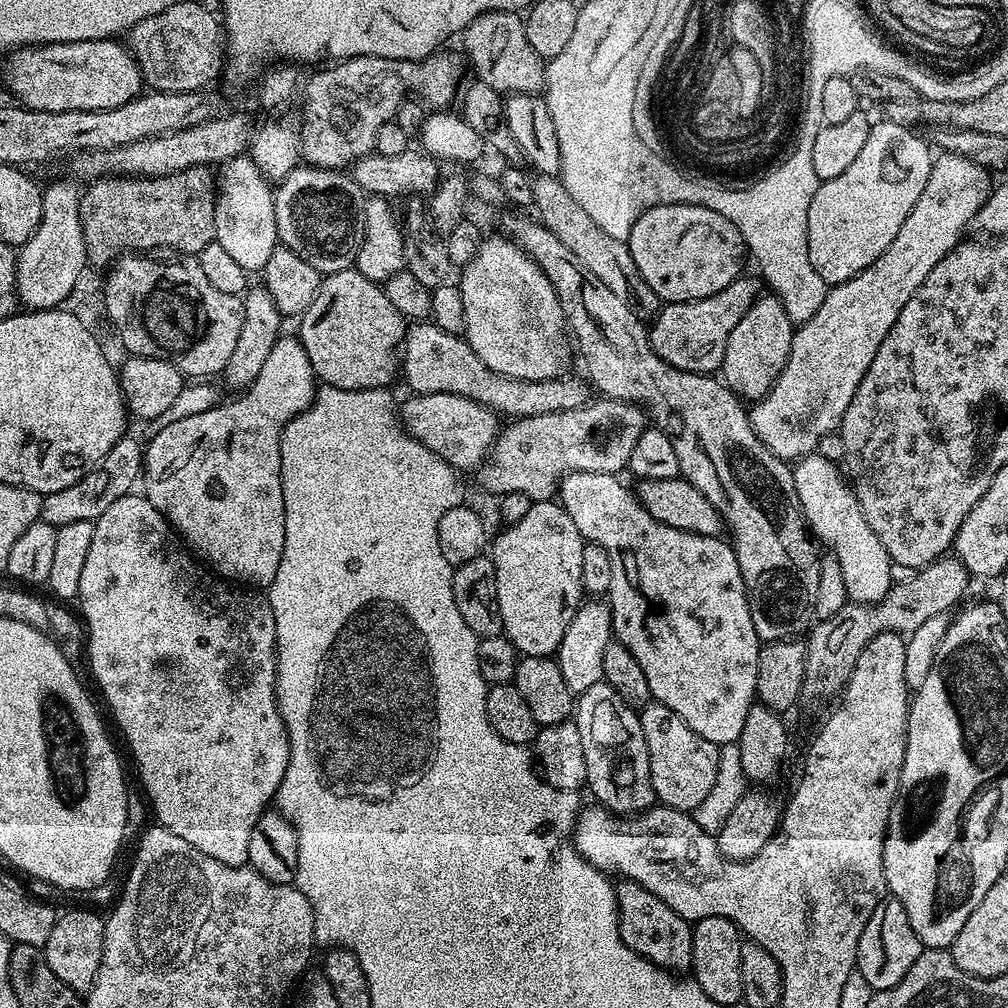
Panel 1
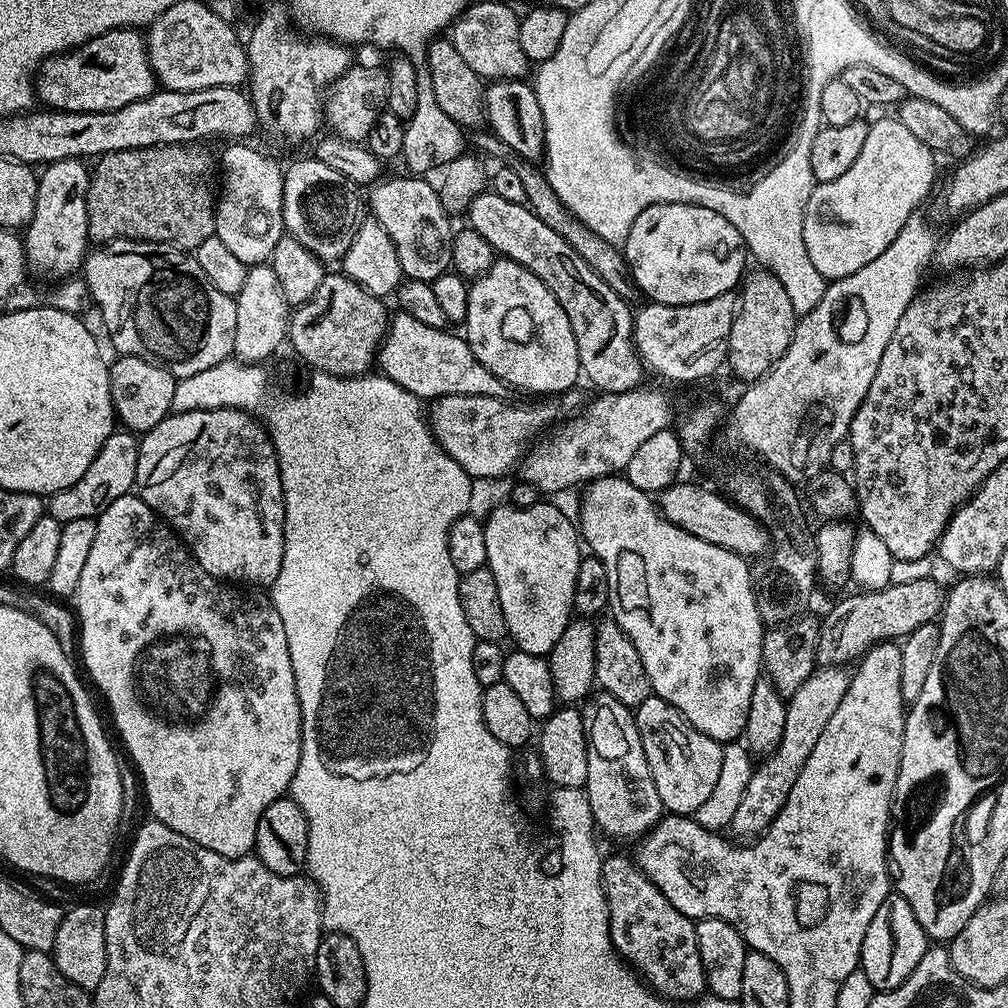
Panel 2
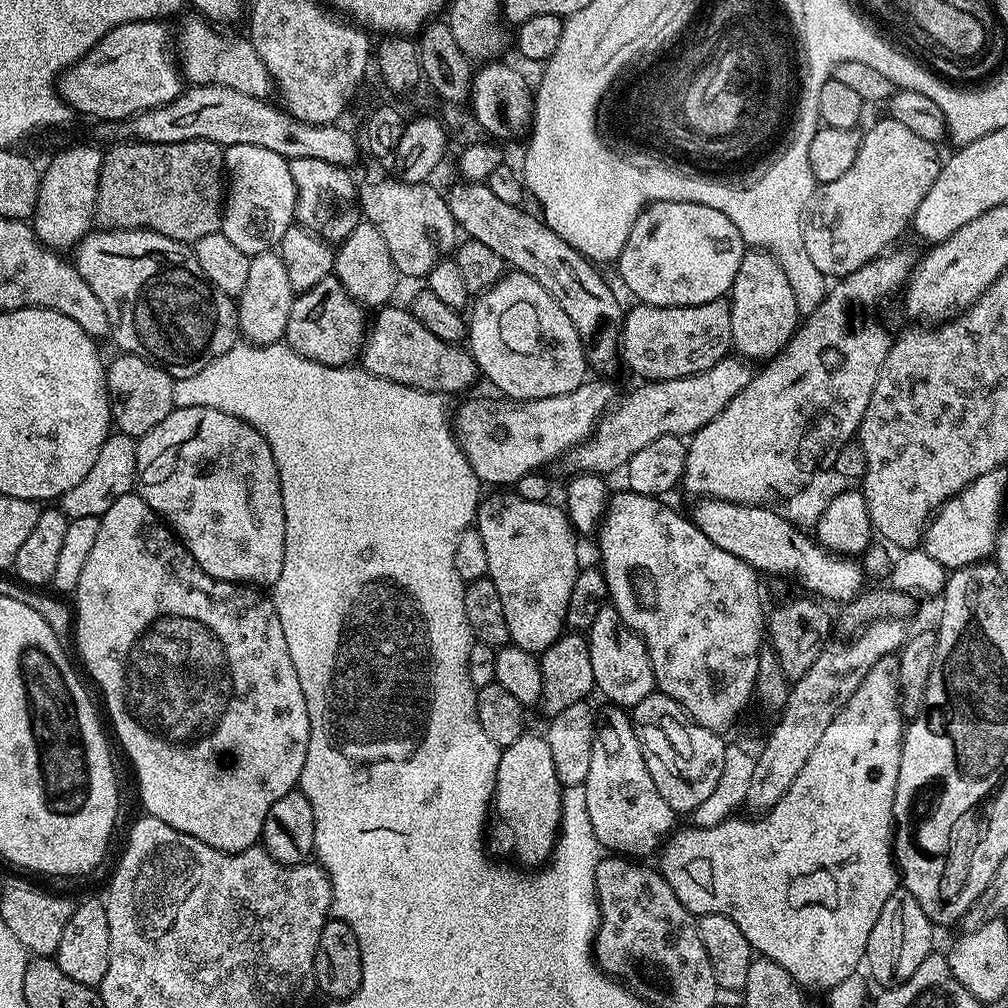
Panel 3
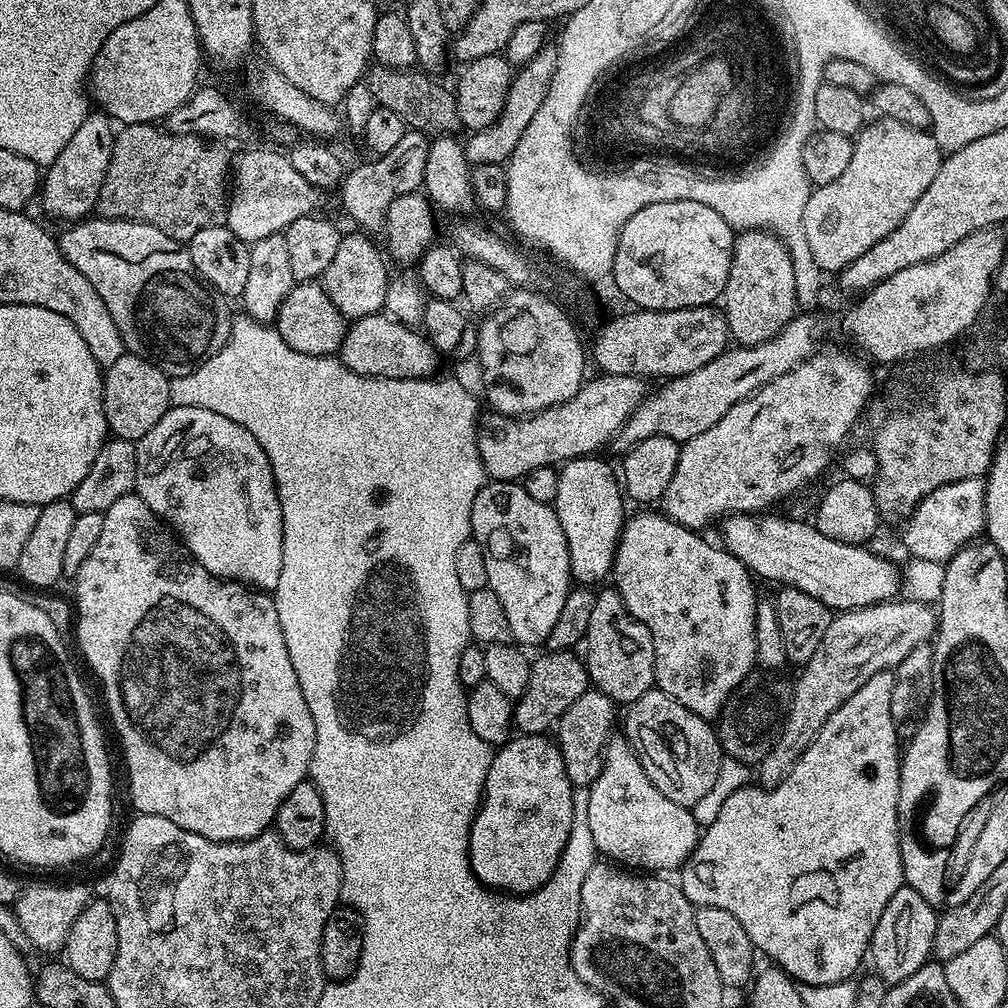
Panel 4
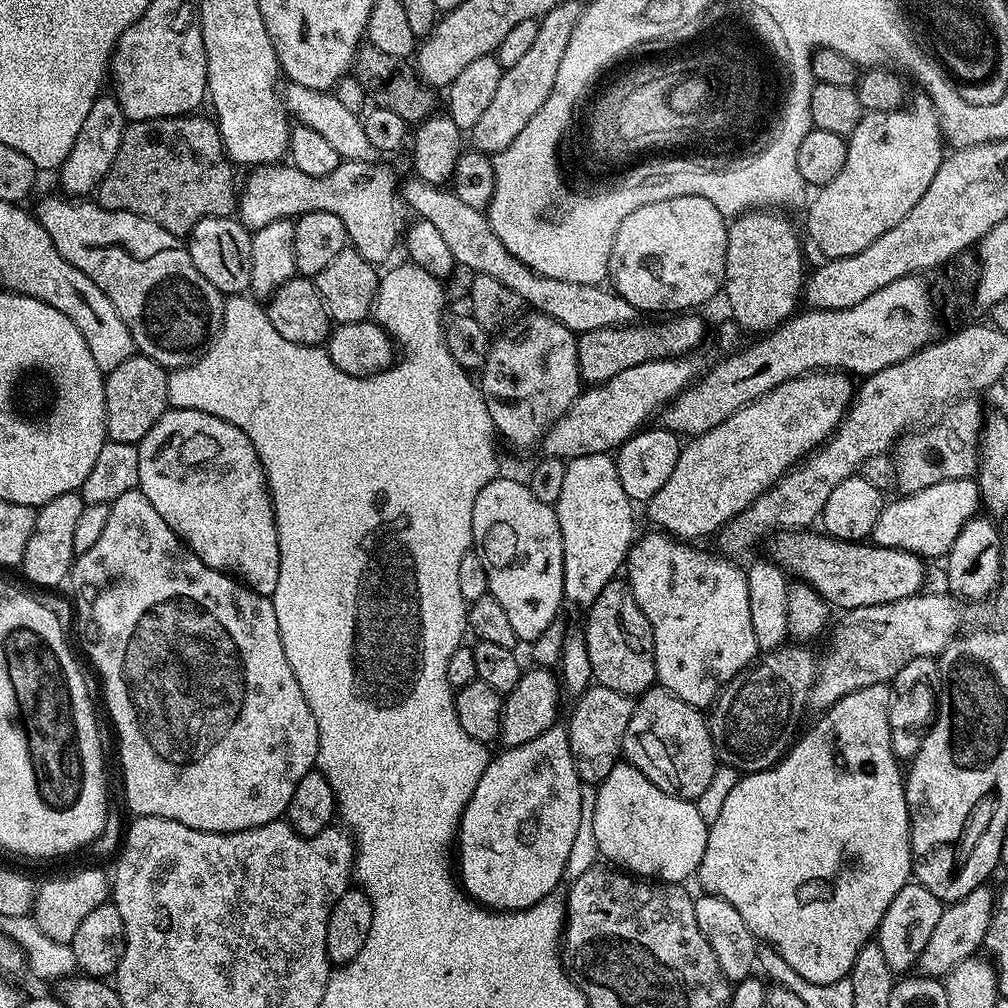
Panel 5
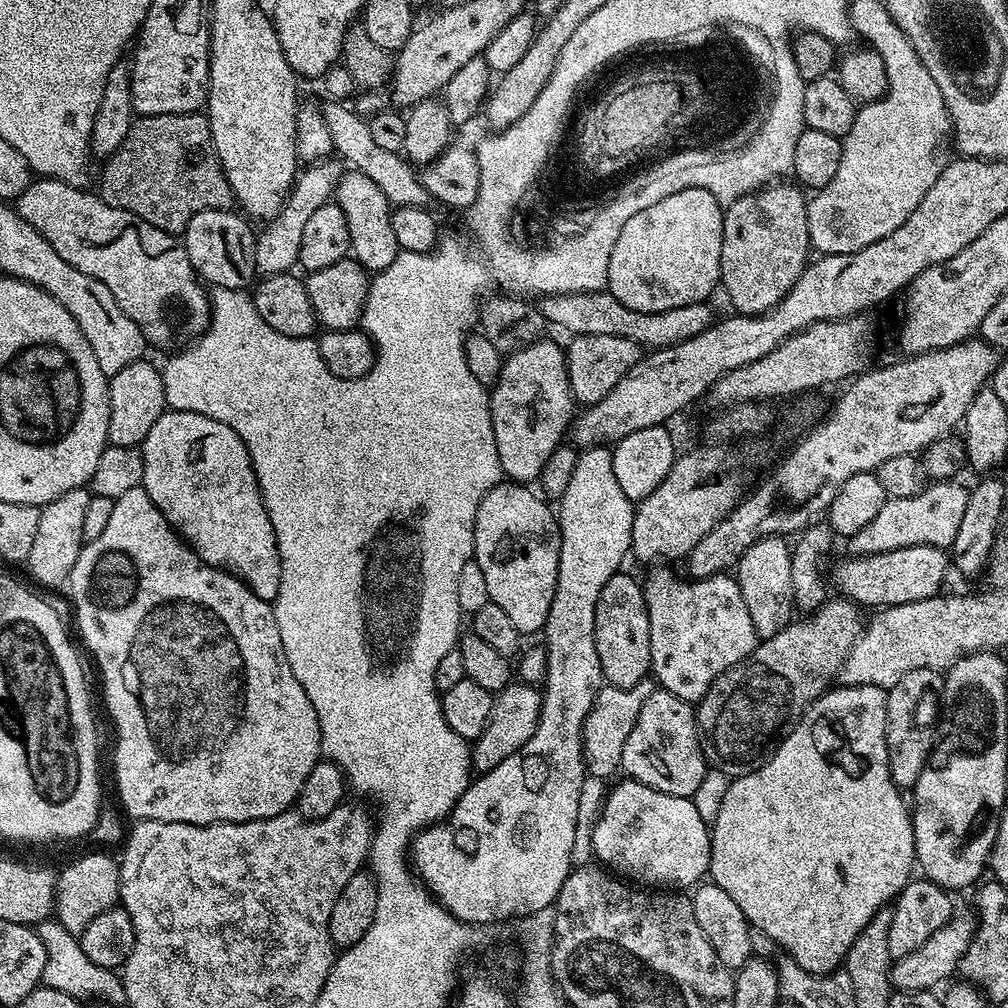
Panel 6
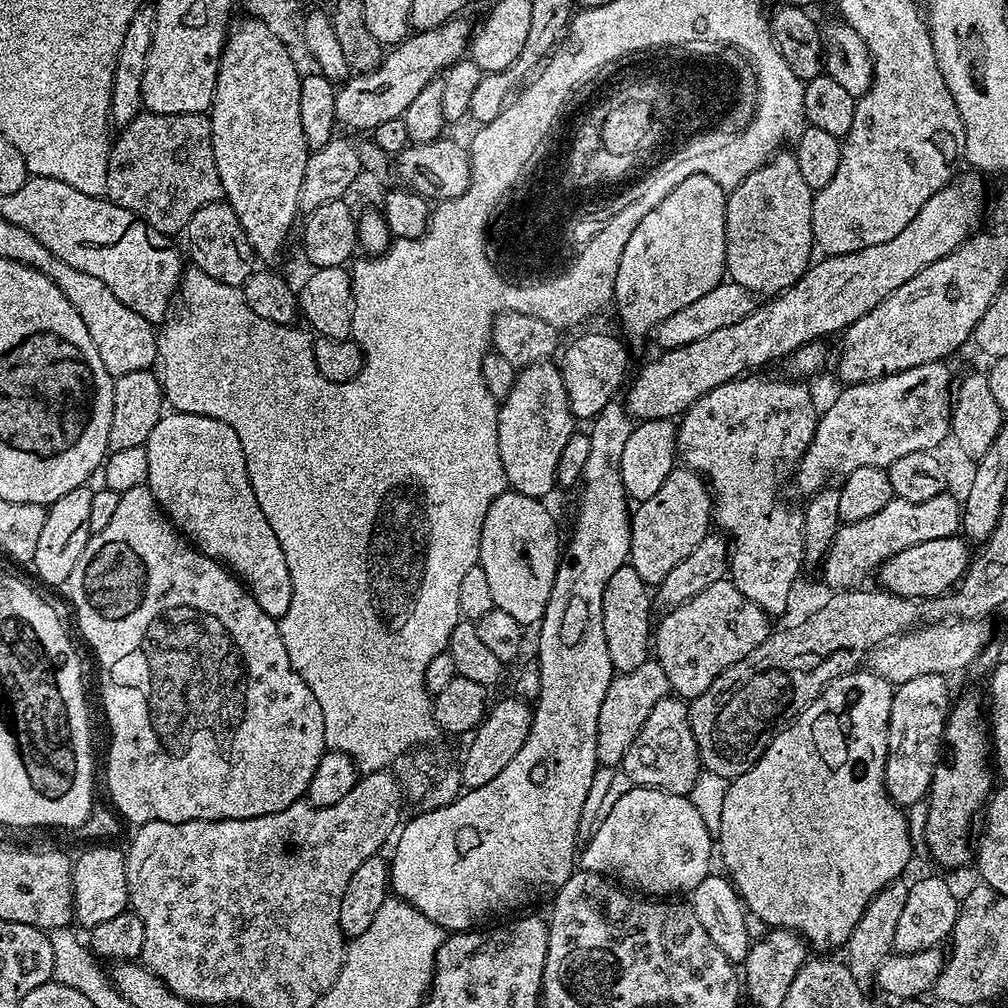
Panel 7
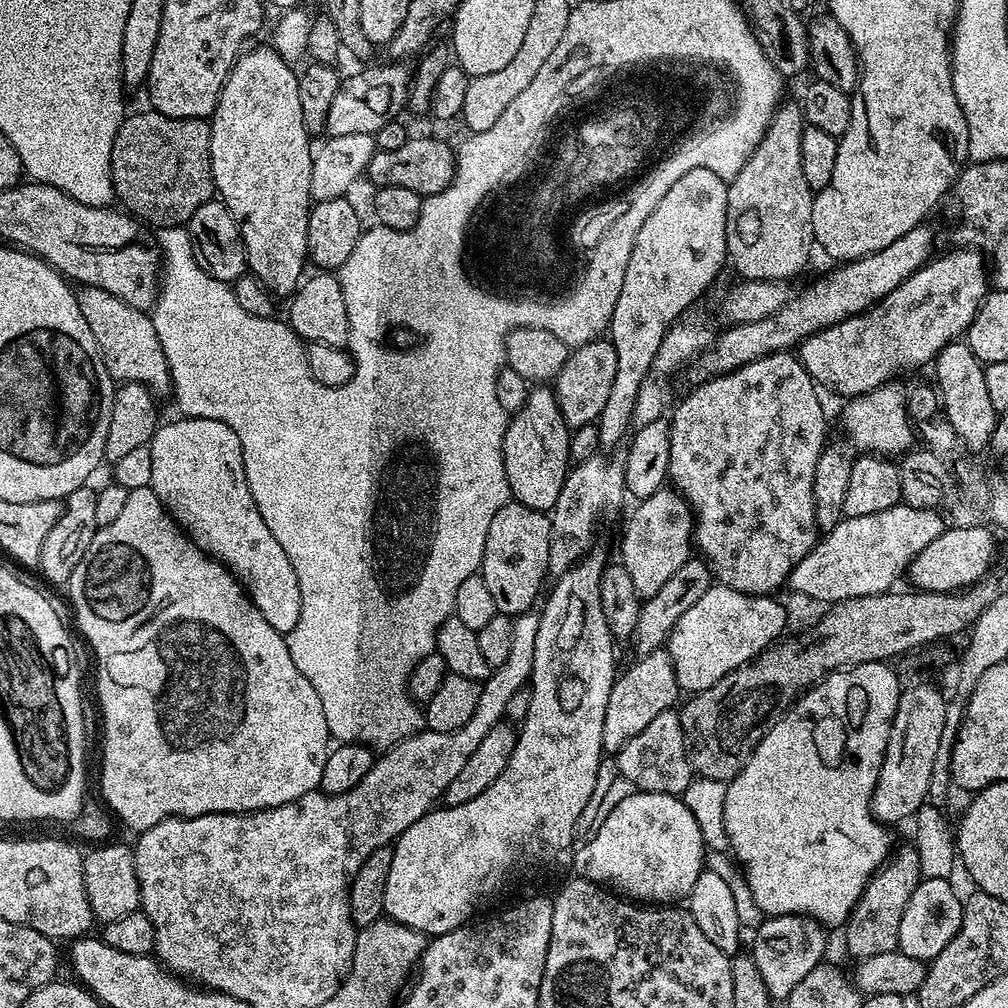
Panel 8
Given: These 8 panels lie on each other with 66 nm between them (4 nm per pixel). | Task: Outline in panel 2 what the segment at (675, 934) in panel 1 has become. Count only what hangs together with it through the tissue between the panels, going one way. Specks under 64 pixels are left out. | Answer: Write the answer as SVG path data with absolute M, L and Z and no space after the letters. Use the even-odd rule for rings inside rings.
M605 855L602 860L604 897L608 903L608 933L612 947L652 991L669 1000L691 1002L705 995L708 979L698 950L696 921L670 904L670 898L646 878L631 859Z

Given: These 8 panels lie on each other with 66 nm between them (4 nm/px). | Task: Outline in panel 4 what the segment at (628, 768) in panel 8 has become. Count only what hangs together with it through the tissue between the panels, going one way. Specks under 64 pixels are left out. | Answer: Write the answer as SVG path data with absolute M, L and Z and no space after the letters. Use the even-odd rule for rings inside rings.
M655 686L646 694L642 694L642 698L627 705L625 712L628 713L625 716L623 713L622 716L623 735L627 736L628 743L636 751L636 756L642 762L642 770L646 770L650 782L654 782L654 786L658 786L658 790L662 790L662 794L666 794L670 802L678 802L682 807L691 809L692 805L698 802L698 798L705 796L710 791L710 786L714 786L714 778L718 778L722 749L715 727L698 714L686 710L682 702L670 698L670 694Z

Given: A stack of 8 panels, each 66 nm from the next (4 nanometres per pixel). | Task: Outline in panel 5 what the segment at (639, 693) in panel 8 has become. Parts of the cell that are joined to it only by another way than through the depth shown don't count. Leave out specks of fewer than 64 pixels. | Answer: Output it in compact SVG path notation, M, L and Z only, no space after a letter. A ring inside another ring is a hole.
M598 683L585 688L575 700L576 705L566 721L570 754L574 758L574 766L581 781L599 786L621 759L624 735L626 726L630 726L634 700L631 696L618 694L618 690L606 690L606 686Z

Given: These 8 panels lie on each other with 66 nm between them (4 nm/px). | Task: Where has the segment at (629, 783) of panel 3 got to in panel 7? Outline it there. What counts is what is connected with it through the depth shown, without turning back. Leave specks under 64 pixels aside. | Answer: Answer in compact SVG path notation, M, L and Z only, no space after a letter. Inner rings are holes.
M633 786L628 792L617 795L611 804L597 823L592 840L583 845L579 853L578 864L583 871L598 872L605 878L611 878L637 893L647 894L652 898L668 898L671 897L668 896L671 892L687 893L694 886L698 886L702 878L709 876L708 863L711 862L712 856L714 860L714 840L713 837L712 840L708 837L708 825L694 810L687 796L675 796L657 788Z

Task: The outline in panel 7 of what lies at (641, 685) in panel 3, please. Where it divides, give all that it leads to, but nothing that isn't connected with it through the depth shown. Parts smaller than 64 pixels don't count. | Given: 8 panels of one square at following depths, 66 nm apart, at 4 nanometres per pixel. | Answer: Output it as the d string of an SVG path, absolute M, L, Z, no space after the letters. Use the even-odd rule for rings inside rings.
M631 566L619 568L610 574L610 582L606 582L602 590L602 630L606 634L606 650L610 654L610 662L617 673L634 670L650 659L648 604L650 608L649 589Z

